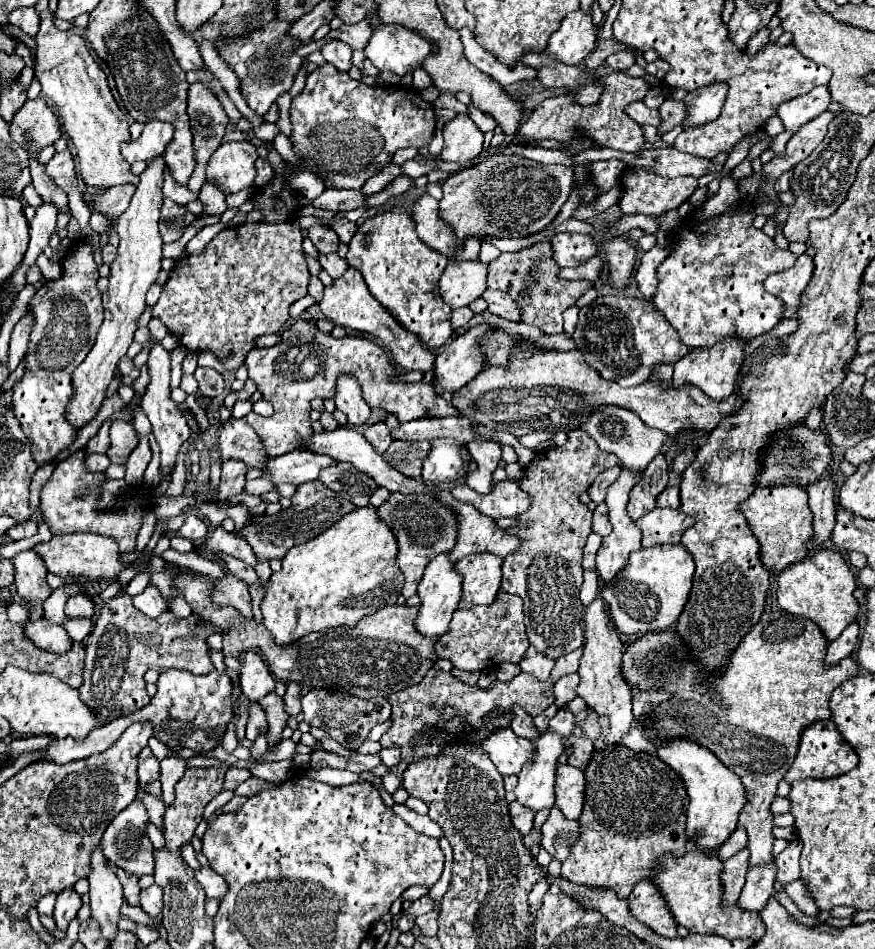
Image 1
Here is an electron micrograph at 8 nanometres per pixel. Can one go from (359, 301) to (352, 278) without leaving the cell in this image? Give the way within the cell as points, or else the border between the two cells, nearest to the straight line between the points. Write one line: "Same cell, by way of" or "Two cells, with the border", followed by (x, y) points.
Same cell, by way of (357, 290)

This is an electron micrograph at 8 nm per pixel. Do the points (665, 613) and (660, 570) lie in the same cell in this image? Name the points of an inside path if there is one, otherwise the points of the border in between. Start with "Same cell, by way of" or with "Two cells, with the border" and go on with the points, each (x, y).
Same cell, by way of (664, 598)

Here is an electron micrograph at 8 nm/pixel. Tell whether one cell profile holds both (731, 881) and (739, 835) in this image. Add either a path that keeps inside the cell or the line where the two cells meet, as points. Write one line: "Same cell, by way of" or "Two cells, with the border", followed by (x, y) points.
Two cells, with the border (722, 861), (731, 858), (732, 856), (734, 856), (734, 854), (740, 852), (740, 850), (747, 848)

